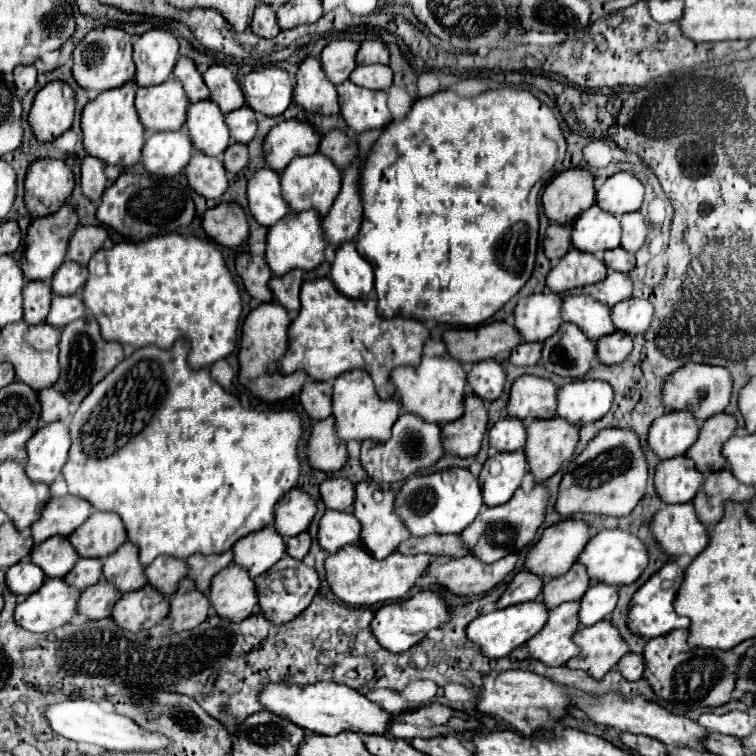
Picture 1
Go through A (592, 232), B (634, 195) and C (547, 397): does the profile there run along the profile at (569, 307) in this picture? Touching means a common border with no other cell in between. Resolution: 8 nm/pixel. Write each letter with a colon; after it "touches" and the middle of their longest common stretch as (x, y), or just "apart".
A: apart
B: apart
C: apart

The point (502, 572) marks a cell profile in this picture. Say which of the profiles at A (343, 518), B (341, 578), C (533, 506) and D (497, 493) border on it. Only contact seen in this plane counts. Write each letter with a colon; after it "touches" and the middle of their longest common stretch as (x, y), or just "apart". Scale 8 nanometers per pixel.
A: apart
B: touches (429, 564)
C: touches (492, 562)
D: apart

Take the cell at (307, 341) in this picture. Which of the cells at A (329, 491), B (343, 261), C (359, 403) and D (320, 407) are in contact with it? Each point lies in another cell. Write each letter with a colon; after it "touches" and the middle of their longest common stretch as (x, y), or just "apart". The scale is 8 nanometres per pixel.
A: apart
B: touches (346, 294)
C: touches (371, 378)
D: touches (320, 380)

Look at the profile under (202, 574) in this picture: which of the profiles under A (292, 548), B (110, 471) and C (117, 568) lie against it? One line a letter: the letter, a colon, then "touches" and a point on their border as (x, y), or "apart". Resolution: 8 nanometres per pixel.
A: apart
B: touches (207, 554)
C: apart

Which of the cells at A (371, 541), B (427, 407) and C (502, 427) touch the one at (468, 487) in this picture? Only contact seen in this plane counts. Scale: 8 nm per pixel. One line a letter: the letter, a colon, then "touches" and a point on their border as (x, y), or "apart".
A: touches (399, 517)
B: apart
C: apart

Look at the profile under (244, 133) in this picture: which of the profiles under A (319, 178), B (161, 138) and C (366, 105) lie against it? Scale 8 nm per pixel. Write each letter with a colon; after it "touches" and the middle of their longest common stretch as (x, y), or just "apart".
A: apart
B: apart
C: apart

